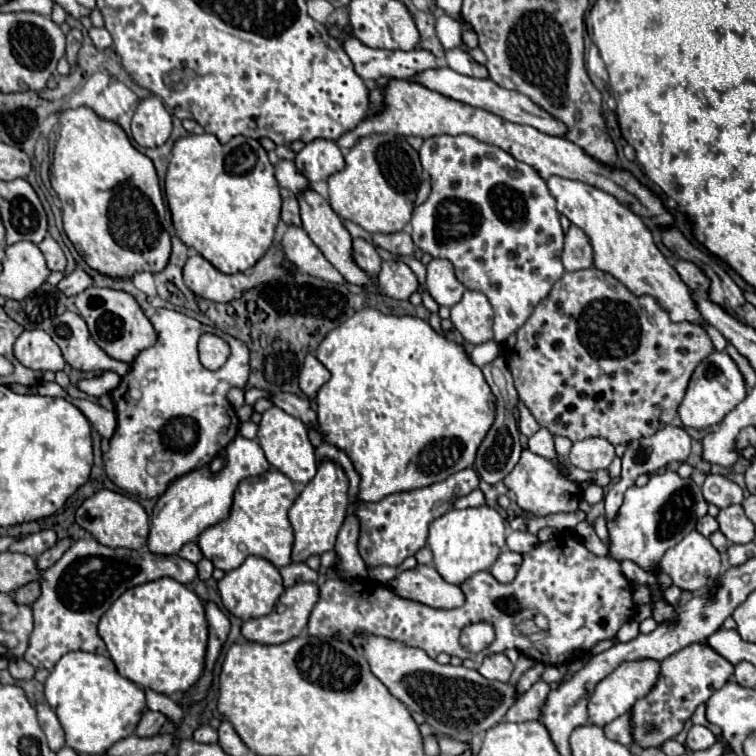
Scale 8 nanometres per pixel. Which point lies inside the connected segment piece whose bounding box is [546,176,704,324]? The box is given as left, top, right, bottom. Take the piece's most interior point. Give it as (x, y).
(624, 246)

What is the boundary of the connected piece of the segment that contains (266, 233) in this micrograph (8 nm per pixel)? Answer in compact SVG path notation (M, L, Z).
M192 134L176 140L172 148L172 160L166 172L166 200L172 212L178 238L202 254L212 266L224 274L238 274L252 268L274 242L276 224L280 222L280 186L274 176L266 150L258 140L246 136L234 136L228 144L220 144L212 134Z

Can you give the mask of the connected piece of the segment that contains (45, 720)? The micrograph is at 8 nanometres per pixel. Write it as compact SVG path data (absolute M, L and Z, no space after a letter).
M38 704L36 706L38 710L38 720L40 720L40 726L48 738L48 746L52 752L58 752L62 746L64 746L64 730L54 714L54 710L48 706L48 704Z

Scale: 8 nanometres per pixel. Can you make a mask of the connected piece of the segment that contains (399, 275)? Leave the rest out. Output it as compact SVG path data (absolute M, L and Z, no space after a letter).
M402 260L382 262L378 284L380 284L382 294L396 298L396 300L408 300L410 294L418 290L416 274Z

